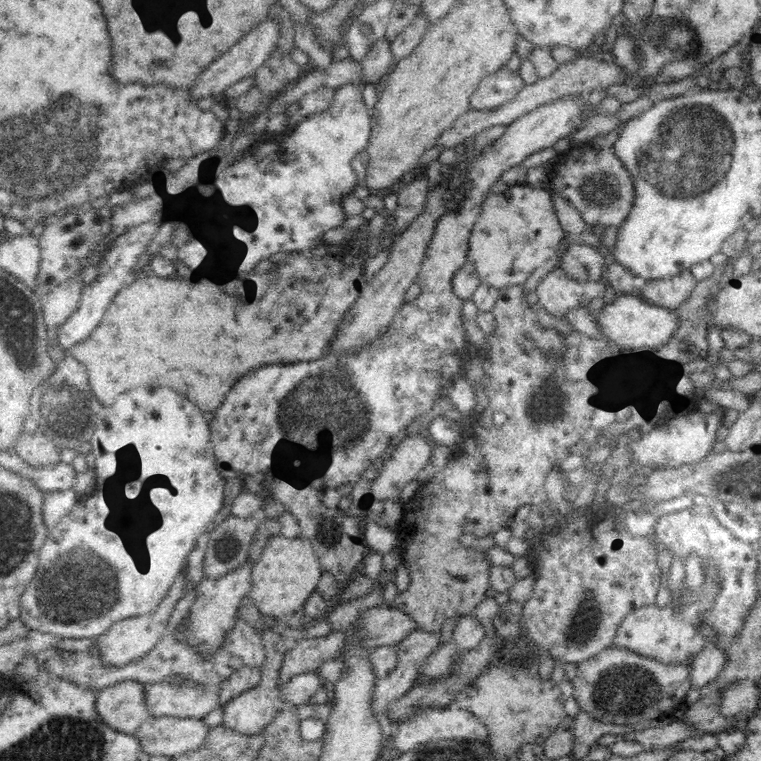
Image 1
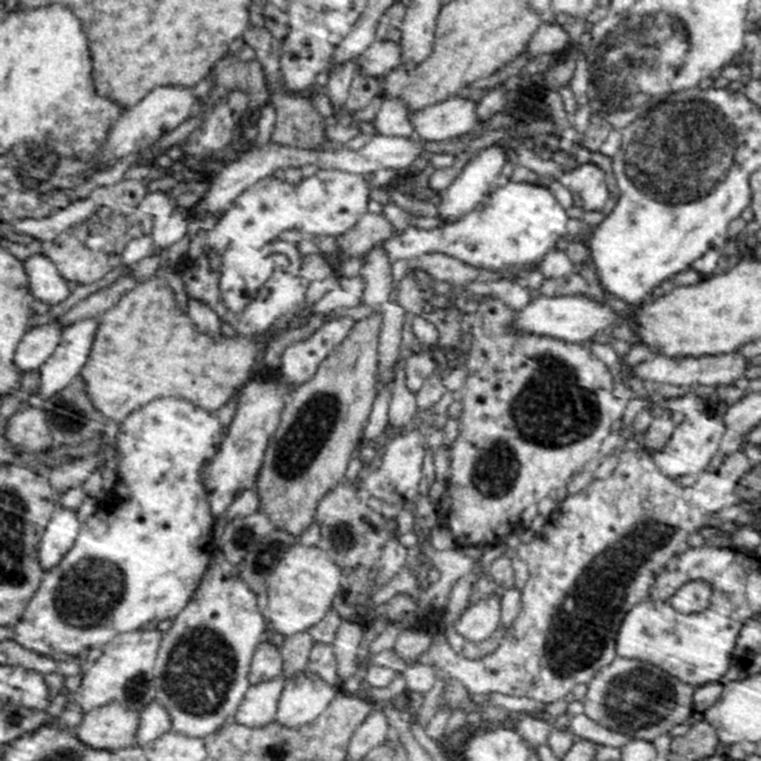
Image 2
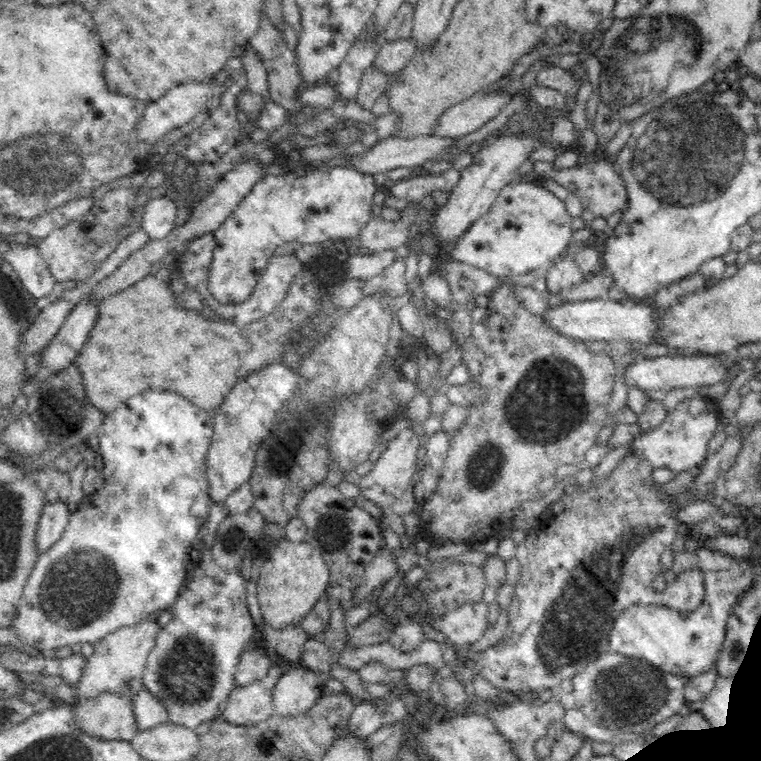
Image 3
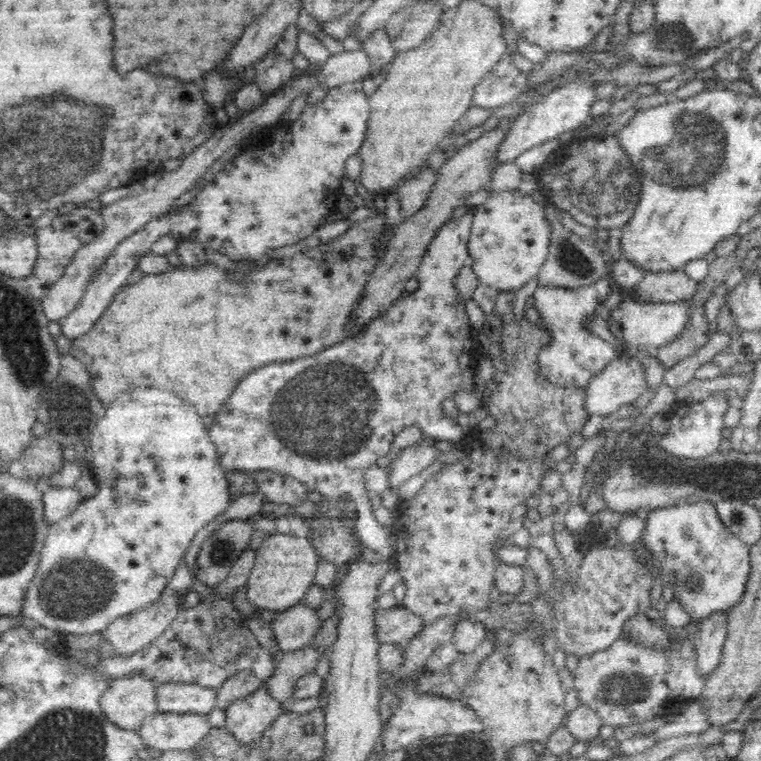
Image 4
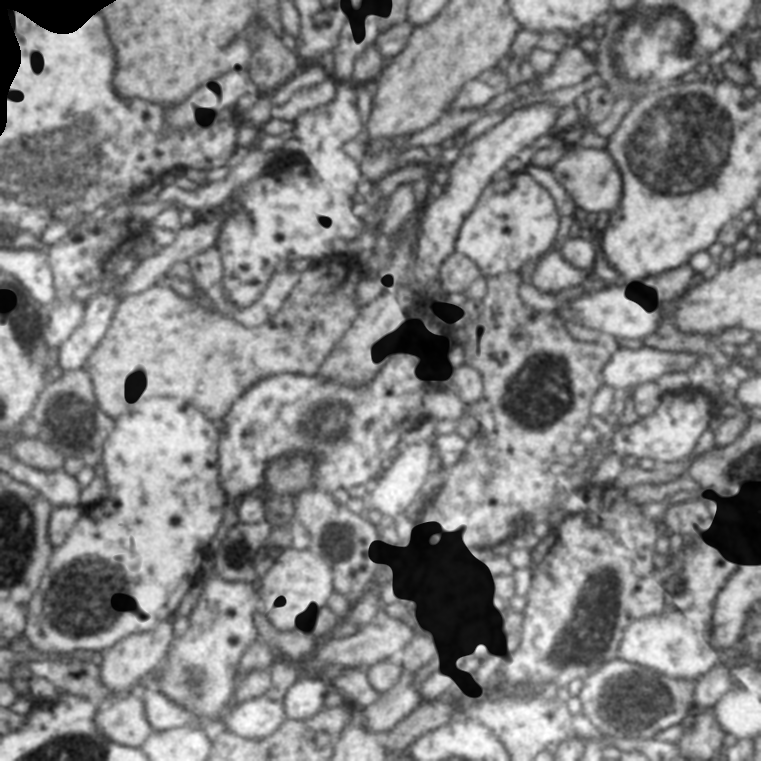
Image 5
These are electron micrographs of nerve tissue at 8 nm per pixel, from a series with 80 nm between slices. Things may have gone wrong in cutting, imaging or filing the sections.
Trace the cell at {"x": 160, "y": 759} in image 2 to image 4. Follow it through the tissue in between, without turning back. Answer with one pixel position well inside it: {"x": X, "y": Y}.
{"x": 166, "y": 732}

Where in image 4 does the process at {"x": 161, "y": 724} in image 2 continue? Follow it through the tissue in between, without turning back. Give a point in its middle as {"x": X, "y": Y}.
{"x": 193, "y": 699}

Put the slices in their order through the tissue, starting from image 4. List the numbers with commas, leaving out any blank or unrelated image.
4, 1, 5, 3, 2

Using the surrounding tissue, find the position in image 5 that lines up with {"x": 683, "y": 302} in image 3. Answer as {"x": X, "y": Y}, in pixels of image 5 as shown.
{"x": 675, "y": 293}

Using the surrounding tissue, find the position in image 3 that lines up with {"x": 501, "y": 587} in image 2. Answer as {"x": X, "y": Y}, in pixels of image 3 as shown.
{"x": 492, "y": 584}

